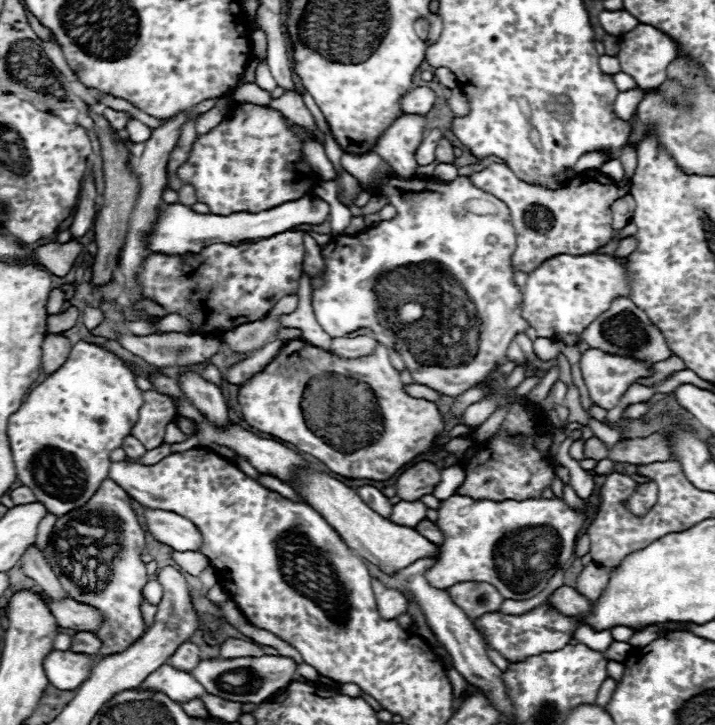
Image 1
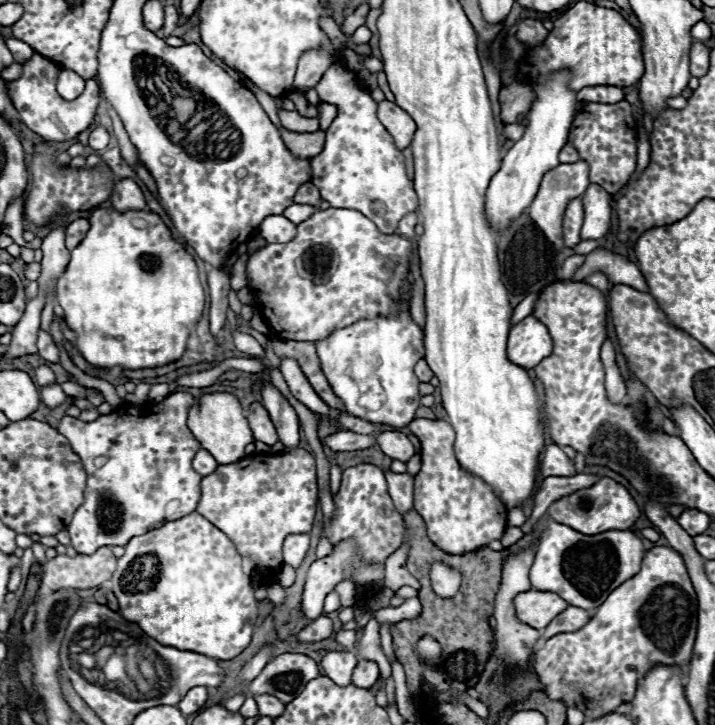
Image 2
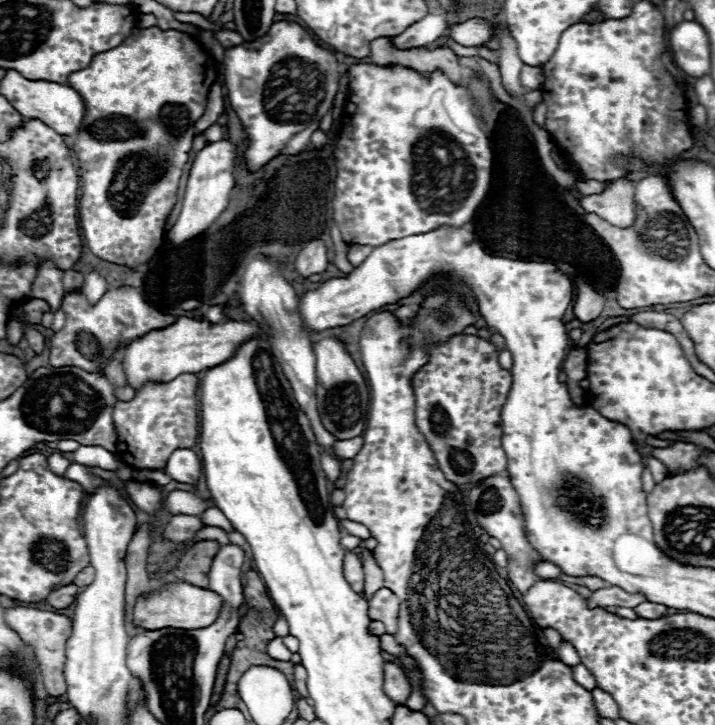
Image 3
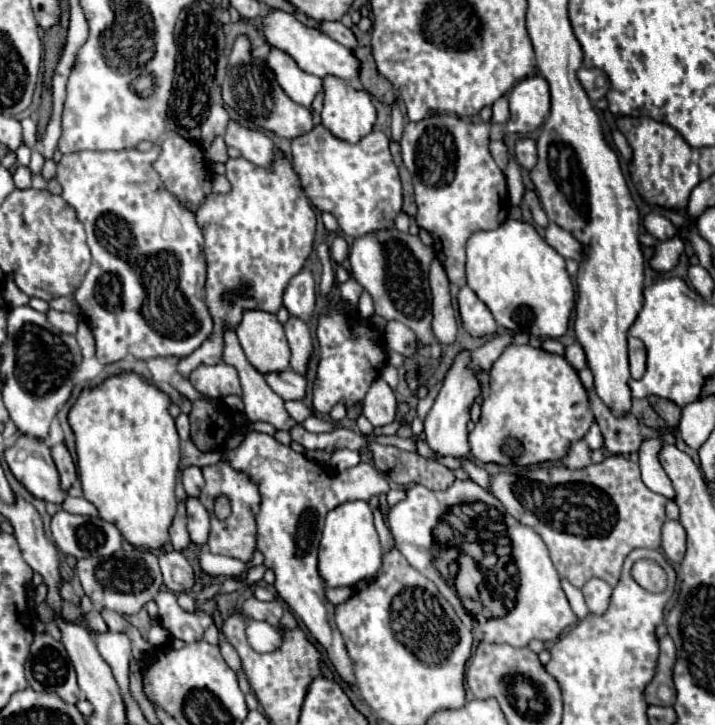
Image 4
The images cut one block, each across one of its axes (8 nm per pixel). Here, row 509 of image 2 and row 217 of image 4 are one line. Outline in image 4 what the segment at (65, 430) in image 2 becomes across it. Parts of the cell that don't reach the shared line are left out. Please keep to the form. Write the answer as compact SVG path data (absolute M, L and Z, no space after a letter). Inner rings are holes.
M160 146L148 152L136 148L110 152L72 152L58 162L56 178L62 186L62 198L78 212L86 228L92 250L92 266L74 292L78 306L94 334L96 358L100 364L112 364L132 354L140 360L156 356L188 356L200 348L212 334L214 322L204 302L206 262L202 254L204 236L196 224L194 212L182 204L154 170Z

